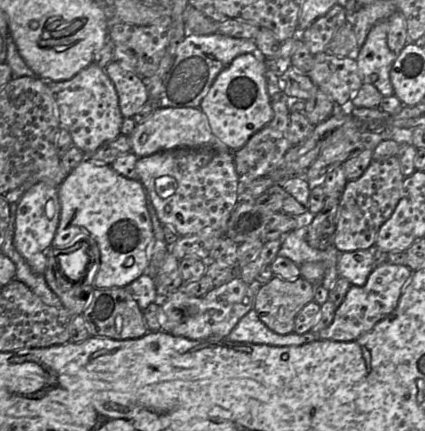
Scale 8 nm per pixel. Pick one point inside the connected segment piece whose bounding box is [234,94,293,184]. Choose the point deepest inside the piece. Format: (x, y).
(264, 150)

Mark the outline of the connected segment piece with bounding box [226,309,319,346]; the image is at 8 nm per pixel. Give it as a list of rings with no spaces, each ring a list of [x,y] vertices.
[[[254,309],[250,310],[226,337],[231,342],[266,344],[270,346],[299,346],[313,342],[318,334],[309,331],[305,334],[290,333],[281,335],[269,329],[258,317]]]

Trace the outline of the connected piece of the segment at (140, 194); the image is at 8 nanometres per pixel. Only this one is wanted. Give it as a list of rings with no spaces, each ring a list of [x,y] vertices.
[[[84,158],[59,185],[58,198],[61,213],[52,247],[59,254],[78,244],[87,244],[89,255],[99,260],[99,270],[93,282],[95,289],[126,287],[145,274],[150,261],[153,229],[147,208],[147,195],[139,180],[120,175],[109,164],[100,164]]]

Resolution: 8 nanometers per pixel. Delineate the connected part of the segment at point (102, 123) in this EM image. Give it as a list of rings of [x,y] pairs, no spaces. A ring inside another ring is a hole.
[[[92,62],[69,80],[46,82],[58,106],[61,127],[70,132],[73,144],[82,150],[83,153],[93,153],[105,142],[121,134],[121,126],[124,117],[120,110],[116,88],[107,75],[105,68]]]

